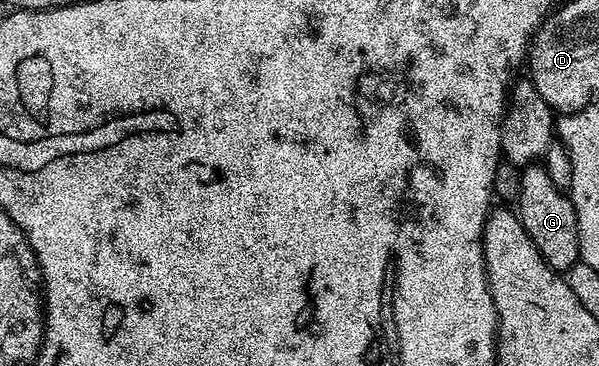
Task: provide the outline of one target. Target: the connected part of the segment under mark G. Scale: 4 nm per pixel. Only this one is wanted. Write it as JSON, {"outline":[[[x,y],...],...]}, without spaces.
{"outline":[[[534,163],[521,169],[521,196],[519,198],[519,216],[527,235],[535,243],[539,255],[552,269],[567,271],[576,265],[580,255],[579,227],[577,226],[577,212],[572,200],[561,194],[559,186],[553,182],[553,177],[541,166]]]}

